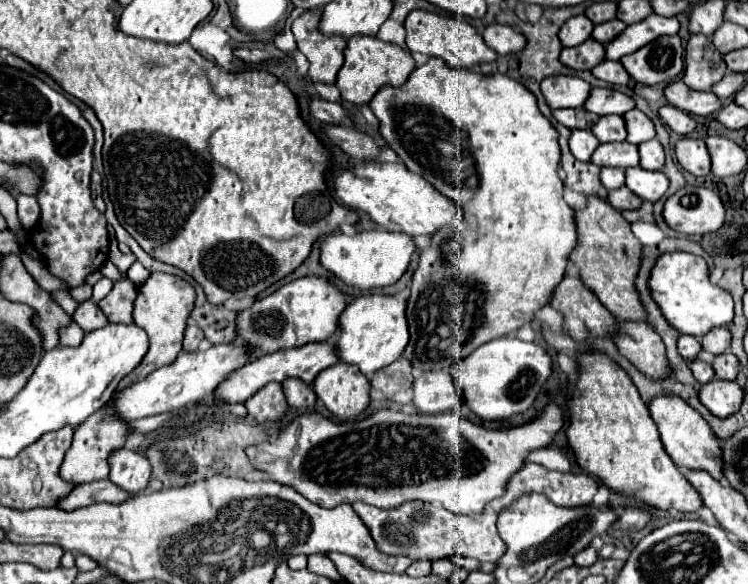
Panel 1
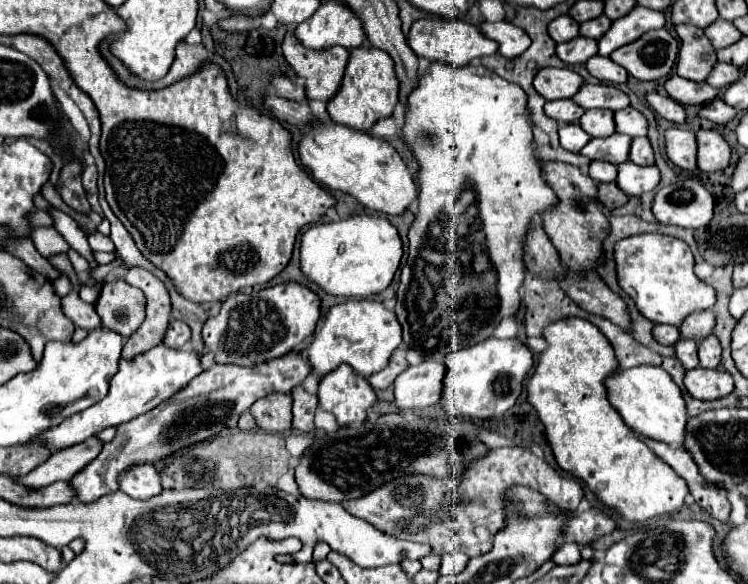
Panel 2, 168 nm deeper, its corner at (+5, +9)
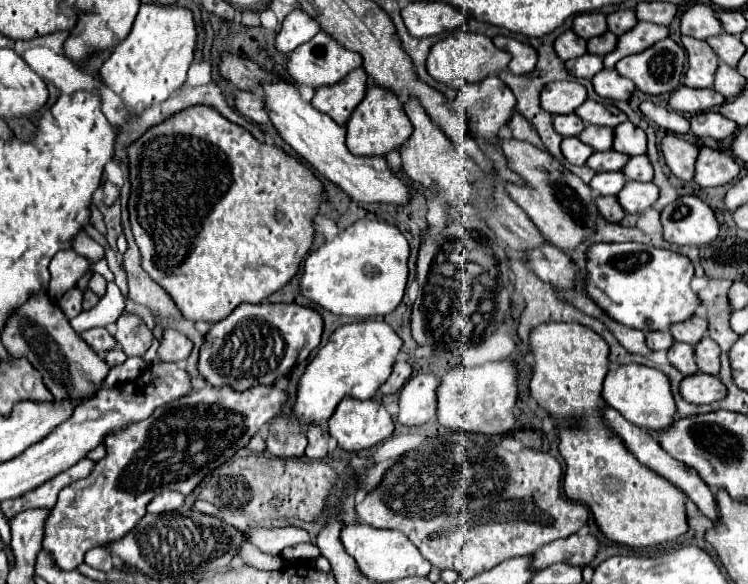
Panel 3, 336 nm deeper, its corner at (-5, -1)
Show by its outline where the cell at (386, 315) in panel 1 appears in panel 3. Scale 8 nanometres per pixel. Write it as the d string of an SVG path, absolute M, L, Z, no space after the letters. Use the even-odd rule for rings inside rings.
M364 320L344 324L332 332L326 346L318 350L300 378L294 416L306 424L328 420L344 396L358 400L372 398L376 390L390 378L396 356L402 348L402 338L382 320Z

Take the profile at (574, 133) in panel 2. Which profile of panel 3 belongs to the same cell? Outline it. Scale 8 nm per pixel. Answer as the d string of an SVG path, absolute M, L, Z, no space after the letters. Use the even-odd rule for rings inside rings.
M564 138L562 140L562 154L566 156L566 160L570 164L576 164L576 166L582 166L586 164L586 160L590 158L590 154L594 150L590 150L592 146L584 144L580 138Z

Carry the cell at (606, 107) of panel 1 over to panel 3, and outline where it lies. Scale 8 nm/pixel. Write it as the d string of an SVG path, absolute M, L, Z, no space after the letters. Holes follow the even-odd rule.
M586 100L582 106L576 108L576 114L588 124L600 124L600 126L612 126L612 128L628 120L628 116L616 106L596 102L596 100Z

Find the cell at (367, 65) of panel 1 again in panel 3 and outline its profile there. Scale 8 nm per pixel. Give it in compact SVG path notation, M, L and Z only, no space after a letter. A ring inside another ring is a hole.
M368 82L364 100L358 104L354 114L346 122L346 130L348 130L346 144L350 152L358 156L374 156L374 154L384 156L390 150L398 150L402 142L406 142L406 138L412 134L412 126L402 108L400 98L388 88L376 86L374 82Z

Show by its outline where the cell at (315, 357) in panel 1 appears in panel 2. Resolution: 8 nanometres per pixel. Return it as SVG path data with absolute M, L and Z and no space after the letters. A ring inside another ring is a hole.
M286 354L282 358L270 360L266 364L258 364L252 368L234 366L234 364L214 364L204 370L192 382L188 382L176 396L164 400L152 408L152 412L144 412L130 422L116 426L116 436L112 442L102 446L102 452L78 474L72 476L70 486L74 488L74 496L78 502L96 502L100 496L112 494L118 490L118 478L124 468L132 464L160 464L164 458L172 454L202 444L214 436L218 436L226 428L234 428L238 418L250 410L250 406L272 394L272 392L290 392L294 386L302 384L308 376L310 366L300 354Z

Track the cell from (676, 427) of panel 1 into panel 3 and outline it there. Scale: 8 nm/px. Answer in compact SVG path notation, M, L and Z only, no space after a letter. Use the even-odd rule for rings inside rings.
M626 364L626 366L610 370L604 380L602 398L606 400L608 406L616 408L628 422L632 422L634 426L642 430L662 432L676 422L674 416L678 414L678 408L672 396L670 380L664 372L656 368L648 368L640 364Z

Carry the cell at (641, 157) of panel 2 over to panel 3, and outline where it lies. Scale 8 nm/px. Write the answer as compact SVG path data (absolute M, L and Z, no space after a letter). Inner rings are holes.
M646 154L642 156L632 156L630 162L626 164L626 170L622 170L630 180L640 180L640 182L652 182L654 178L654 168L650 164L650 158Z

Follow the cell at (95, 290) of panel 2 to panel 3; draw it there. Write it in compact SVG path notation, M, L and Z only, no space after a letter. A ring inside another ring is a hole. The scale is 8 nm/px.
M108 282L106 292L98 300L98 304L90 310L80 312L76 318L70 320L70 324L76 332L84 332L88 328L98 328L98 326L106 328L108 324L116 322L122 312L124 312L124 296L120 294L114 282Z

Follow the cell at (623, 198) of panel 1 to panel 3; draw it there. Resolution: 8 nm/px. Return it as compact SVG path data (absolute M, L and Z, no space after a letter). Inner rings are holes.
M598 196L598 198L596 198L596 206L598 206L600 214L602 214L606 220L610 220L610 222L620 222L620 220L626 216L626 212L624 212L624 208L618 204L618 198L616 198L616 196Z

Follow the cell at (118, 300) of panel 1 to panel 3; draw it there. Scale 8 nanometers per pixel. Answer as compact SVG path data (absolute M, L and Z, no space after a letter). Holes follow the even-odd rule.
M124 312L118 318L118 330L114 334L116 342L122 346L126 356L144 356L144 352L152 344L152 330L144 324L144 320L138 314Z

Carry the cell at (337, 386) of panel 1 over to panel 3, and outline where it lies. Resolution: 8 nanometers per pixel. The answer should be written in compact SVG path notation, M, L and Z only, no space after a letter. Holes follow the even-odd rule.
M346 396L344 402L340 402L336 406L334 414L330 416L328 428L330 428L330 436L334 436L338 440L338 446L342 450L352 452L352 450L370 448L370 446L386 440L394 430L394 422L378 400L354 400L354 398Z

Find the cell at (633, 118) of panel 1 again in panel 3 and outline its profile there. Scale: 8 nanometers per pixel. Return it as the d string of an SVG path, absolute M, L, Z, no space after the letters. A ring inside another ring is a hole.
M622 122L614 128L614 150L622 150L630 156L646 154L646 142L646 132L632 122Z

